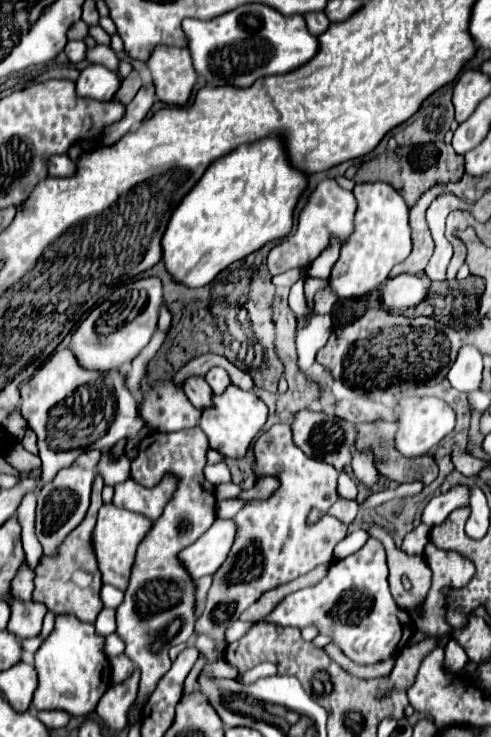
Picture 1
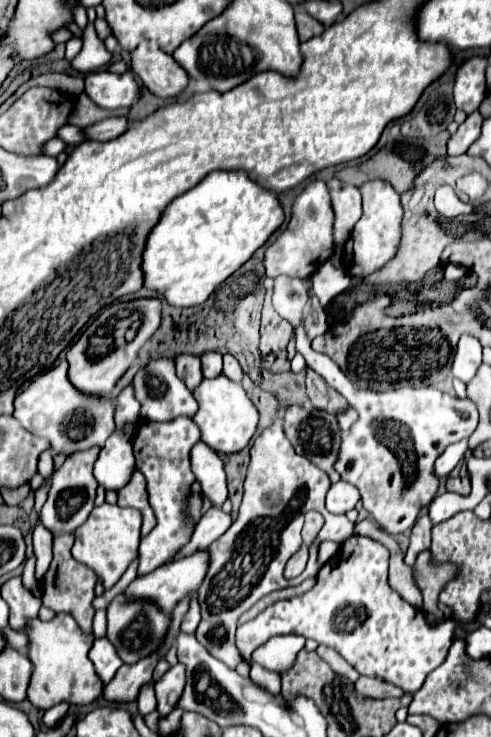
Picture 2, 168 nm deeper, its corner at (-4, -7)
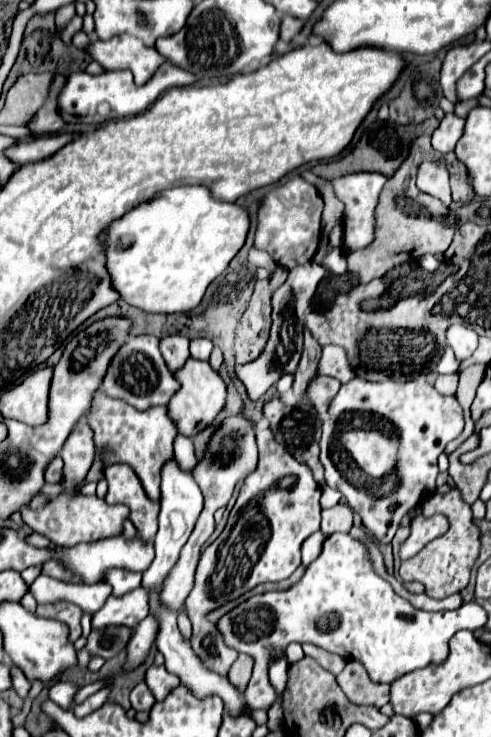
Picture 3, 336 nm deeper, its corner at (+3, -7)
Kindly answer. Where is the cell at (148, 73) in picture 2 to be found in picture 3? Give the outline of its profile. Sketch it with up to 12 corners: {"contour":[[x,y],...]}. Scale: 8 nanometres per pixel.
{"contour":[[129,34],[93,40],[87,52],[105,70],[131,70],[145,84],[165,62]]}

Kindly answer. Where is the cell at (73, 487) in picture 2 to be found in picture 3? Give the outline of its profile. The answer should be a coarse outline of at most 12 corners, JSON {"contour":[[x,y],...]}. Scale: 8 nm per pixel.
{"contour":[[81,418],[63,444],[67,490],[81,486],[93,460],[91,428]]}

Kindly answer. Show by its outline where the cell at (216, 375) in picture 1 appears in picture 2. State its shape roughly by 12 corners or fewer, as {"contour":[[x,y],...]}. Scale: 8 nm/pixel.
{"contour":[[222,354],[202,356],[204,378],[222,376]]}

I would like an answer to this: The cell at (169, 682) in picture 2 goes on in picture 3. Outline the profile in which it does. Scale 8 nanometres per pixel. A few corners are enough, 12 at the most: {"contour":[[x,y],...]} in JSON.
{"contour":[[149,666],[145,682],[155,700],[163,700],[179,678],[165,666]]}

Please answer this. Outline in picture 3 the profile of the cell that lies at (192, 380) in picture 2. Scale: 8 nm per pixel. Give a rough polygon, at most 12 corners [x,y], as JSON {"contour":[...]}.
{"contour":[[165,336],[159,348],[171,372],[189,358],[189,338]]}

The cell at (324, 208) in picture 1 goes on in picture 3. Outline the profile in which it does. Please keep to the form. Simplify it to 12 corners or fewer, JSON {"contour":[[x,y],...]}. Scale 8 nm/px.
{"contour":[[301,176],[259,204],[255,246],[289,270],[313,260],[323,200]]}

